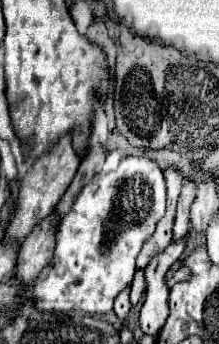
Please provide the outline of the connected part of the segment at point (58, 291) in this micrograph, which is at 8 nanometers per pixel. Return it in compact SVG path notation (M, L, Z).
M126 156L112 172L98 172L82 188L72 210L62 218L56 250L52 260L44 266L34 282L34 308L38 312L68 312L82 310L88 314L106 314L112 310L112 302L120 290L124 290L136 270L136 256L146 238L154 232L156 222L166 208L166 184L162 168L148 156Z

